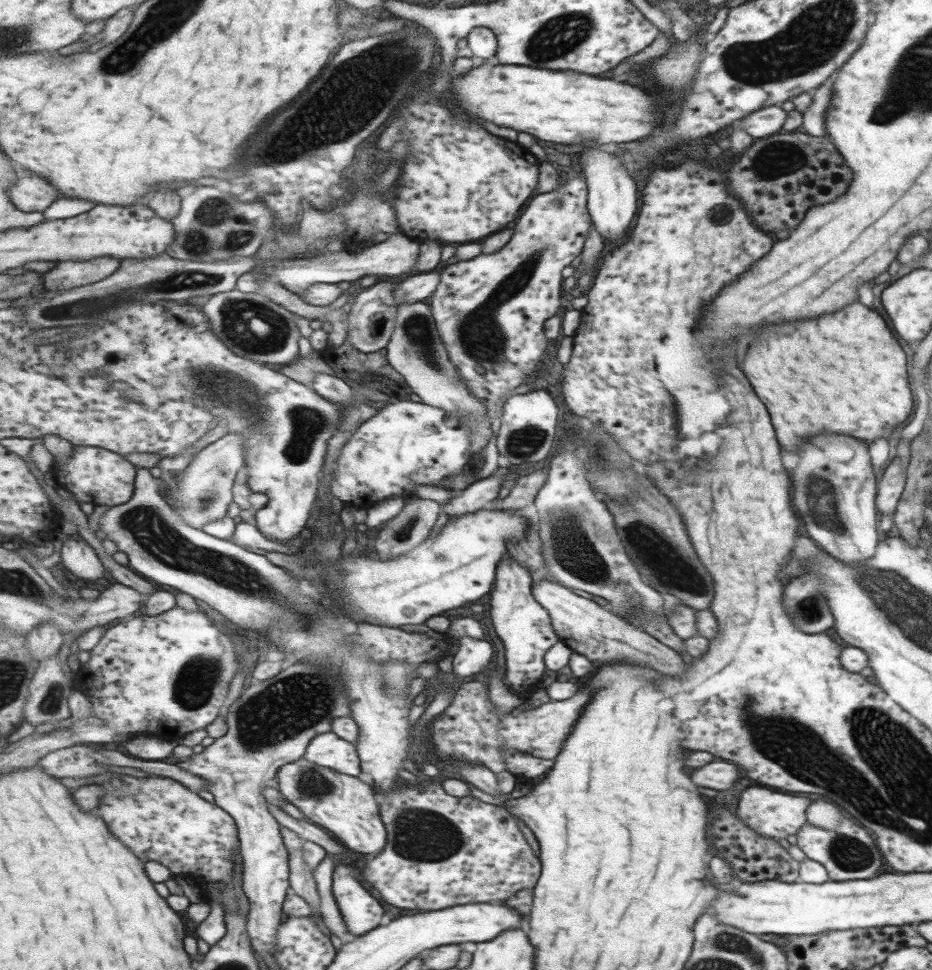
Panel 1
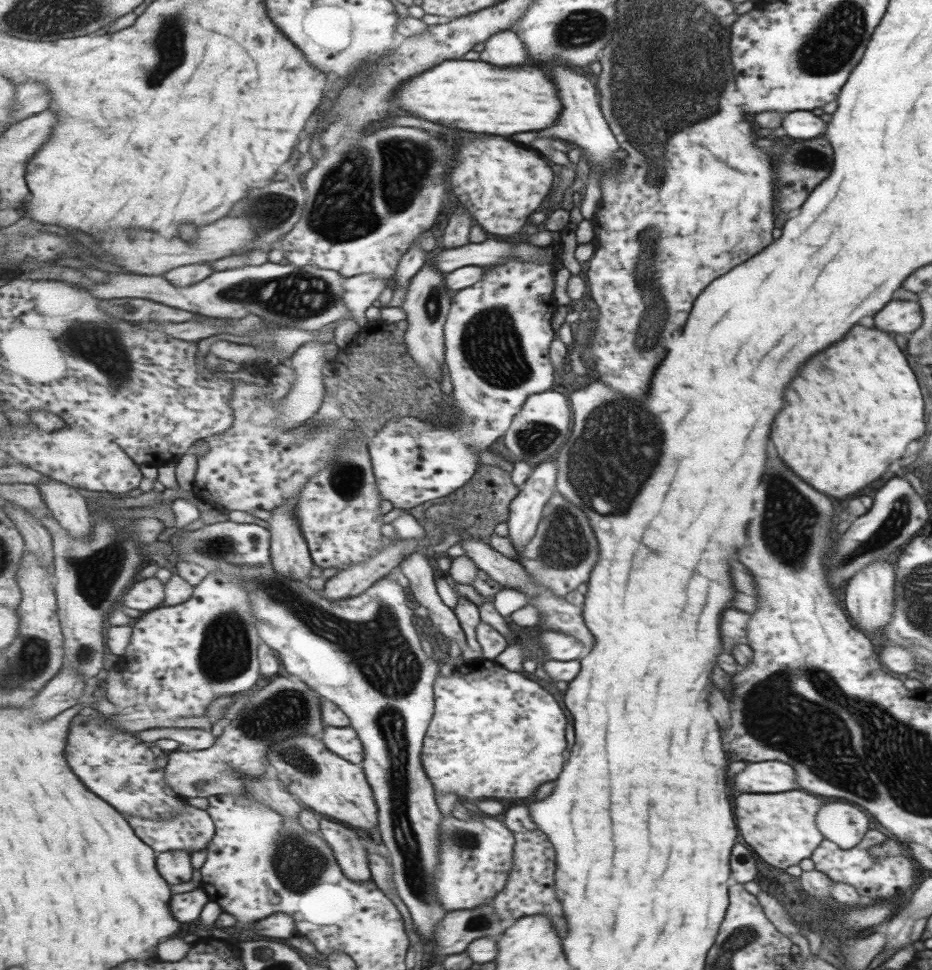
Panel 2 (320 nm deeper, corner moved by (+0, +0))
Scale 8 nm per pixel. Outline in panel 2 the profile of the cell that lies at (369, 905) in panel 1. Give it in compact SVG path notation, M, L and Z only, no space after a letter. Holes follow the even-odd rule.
M326 817L321 818L319 829L323 839L334 850L348 878L354 881L372 880L370 854L365 848L365 842L355 830Z

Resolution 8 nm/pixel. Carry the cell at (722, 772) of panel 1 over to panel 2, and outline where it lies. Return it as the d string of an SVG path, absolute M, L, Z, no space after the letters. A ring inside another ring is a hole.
M753 762L733 776L733 788L741 793L785 792L798 788L796 774L785 762Z

